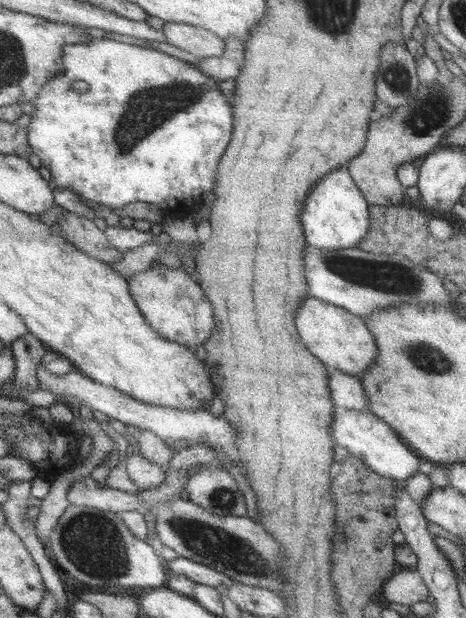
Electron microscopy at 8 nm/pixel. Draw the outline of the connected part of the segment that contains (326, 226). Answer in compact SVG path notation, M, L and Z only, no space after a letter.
M348 165L326 174L317 186L314 186L307 202L303 217L310 246L343 250L358 246L370 233L373 225L372 204L357 184Z

